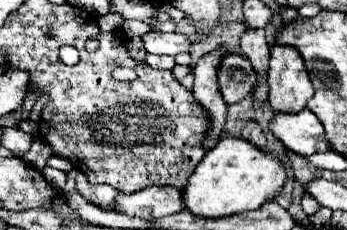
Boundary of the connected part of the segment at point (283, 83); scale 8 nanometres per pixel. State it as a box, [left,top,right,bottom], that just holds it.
[269,44,313,114]

